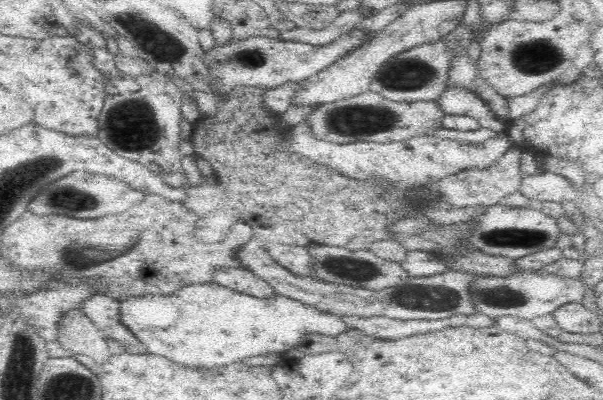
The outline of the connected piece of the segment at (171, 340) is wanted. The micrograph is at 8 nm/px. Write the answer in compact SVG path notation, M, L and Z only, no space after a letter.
M214 282L212 283L194 283L180 287L177 292L172 295L132 295L128 299L120 301L120 321L128 327L128 331L134 333L136 338L140 339L140 342L144 344L148 353L152 353L158 356L166 357L180 364L180 366L188 366L188 368L218 368L218 366L228 366L232 362L238 362L238 360L244 361L262 361L271 356L283 356L288 350L298 346L302 337L308 333L320 333L326 336L336 336L341 332L347 331L349 327L347 324L338 317L338 315L322 312L314 306L306 305L304 302L294 300L282 295L276 295L274 298L256 298L248 294L241 294L237 291L225 288Z

